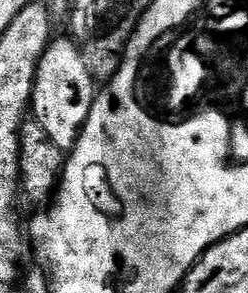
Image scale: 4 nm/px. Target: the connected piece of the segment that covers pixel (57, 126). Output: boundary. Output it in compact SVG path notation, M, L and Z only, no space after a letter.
M52 39L45 54L41 54L31 95L30 111L33 113L34 120L41 122L45 134L53 138L53 146L70 150L79 141L83 124L89 118L89 110L93 110L93 102L97 95L97 81L92 76L89 66L85 66L85 58L78 44L74 39L66 39Z

